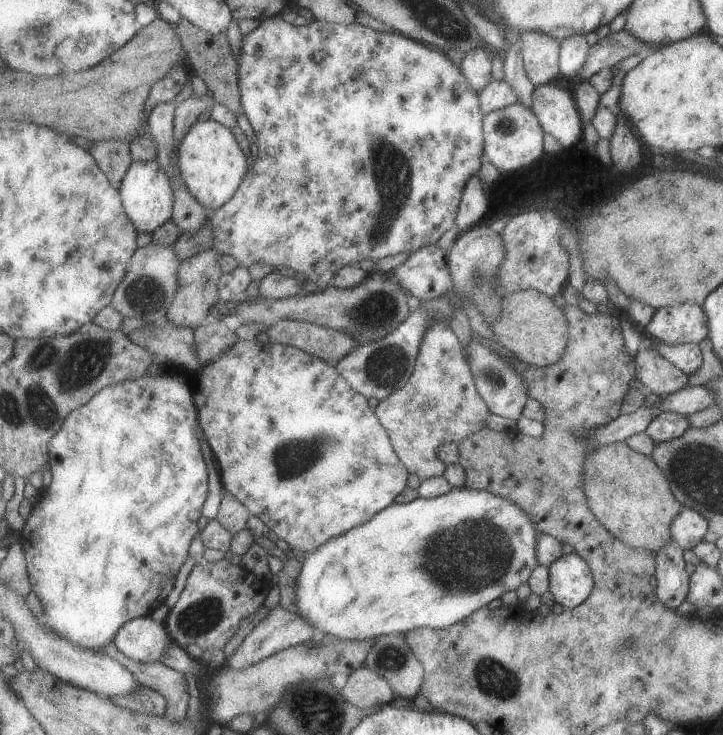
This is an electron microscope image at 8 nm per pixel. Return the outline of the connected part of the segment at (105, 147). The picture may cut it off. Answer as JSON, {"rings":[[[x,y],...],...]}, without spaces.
{"rings":[[[125,139],[99,140],[89,150],[115,188],[120,188],[122,180],[134,163],[132,142]]]}

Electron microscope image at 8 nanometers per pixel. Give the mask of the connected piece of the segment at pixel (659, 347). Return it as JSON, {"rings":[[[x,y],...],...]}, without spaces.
{"rings":[[[653,340],[652,347],[660,355],[663,355],[665,360],[668,360],[673,366],[682,370],[686,375],[695,372],[702,363],[702,354],[698,344],[668,345]]]}

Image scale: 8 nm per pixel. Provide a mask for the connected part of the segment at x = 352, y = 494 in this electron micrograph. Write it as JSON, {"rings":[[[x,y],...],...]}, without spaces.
{"rings":[[[239,339],[225,354],[215,362],[208,363],[196,378],[198,389],[205,396],[205,406],[199,410],[199,420],[206,440],[220,464],[222,479],[227,492],[234,494],[249,510],[272,530],[278,538],[286,541],[293,550],[306,555],[321,549],[332,538],[341,537],[355,527],[364,525],[375,518],[382,510],[395,503],[403,490],[407,488],[410,471],[399,458],[387,429],[379,420],[376,409],[369,406],[367,397],[351,386],[351,383],[339,372],[337,366],[309,354],[300,348],[281,343],[261,343],[259,340]]]}

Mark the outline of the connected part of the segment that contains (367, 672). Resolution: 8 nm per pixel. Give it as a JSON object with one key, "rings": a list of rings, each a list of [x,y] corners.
{"rings":[[[367,666],[357,669],[341,691],[347,702],[360,709],[380,708],[397,696],[392,684]]]}

